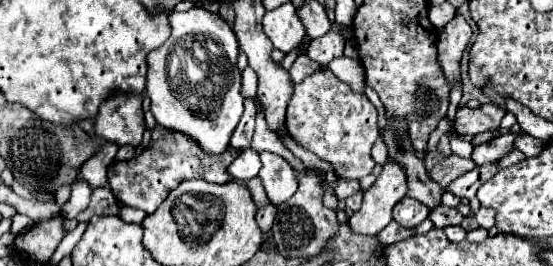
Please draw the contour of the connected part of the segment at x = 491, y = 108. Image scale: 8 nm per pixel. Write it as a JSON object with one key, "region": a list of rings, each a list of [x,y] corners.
{"region":[[[488,103],[480,105],[476,109],[462,107],[456,111],[454,119],[454,129],[462,135],[478,135],[486,131],[496,131],[500,127],[500,119],[504,117],[504,109]]]}

